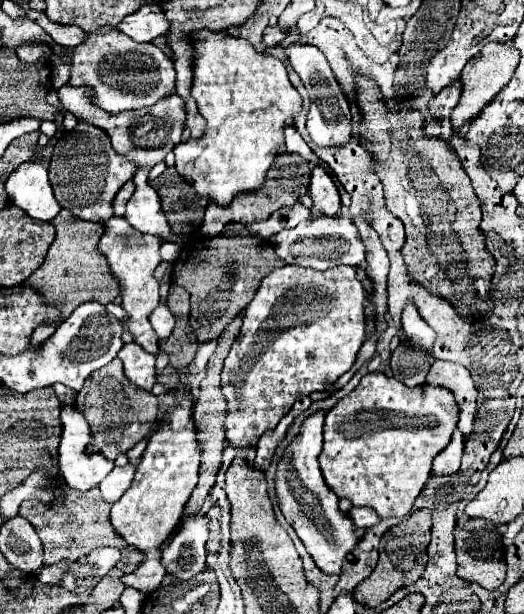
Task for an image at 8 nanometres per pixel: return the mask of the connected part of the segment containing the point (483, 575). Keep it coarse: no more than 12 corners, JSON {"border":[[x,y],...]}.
{"border":[[492,521],[454,529],[458,575],[484,589],[506,579],[502,537]]}

